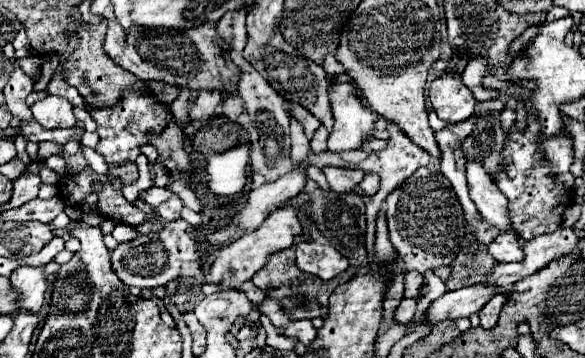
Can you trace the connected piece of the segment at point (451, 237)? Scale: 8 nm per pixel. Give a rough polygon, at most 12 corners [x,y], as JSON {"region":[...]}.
{"region":[[420,167],[386,197],[406,271],[450,265],[466,235],[442,173]]}

